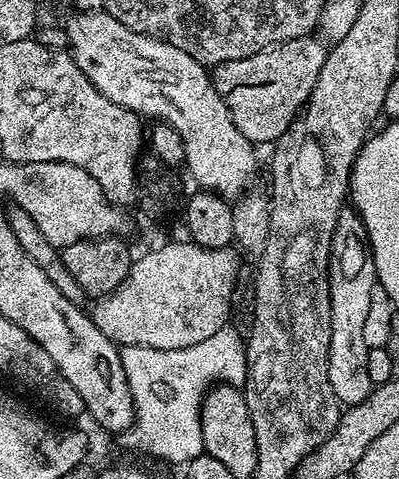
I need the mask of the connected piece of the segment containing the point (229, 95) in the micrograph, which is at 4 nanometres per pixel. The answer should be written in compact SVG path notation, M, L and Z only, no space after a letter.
M303 36L266 47L237 61L214 64L211 83L233 117L233 125L253 145L274 144L289 129L312 93L317 76L327 60L328 48L316 36Z

